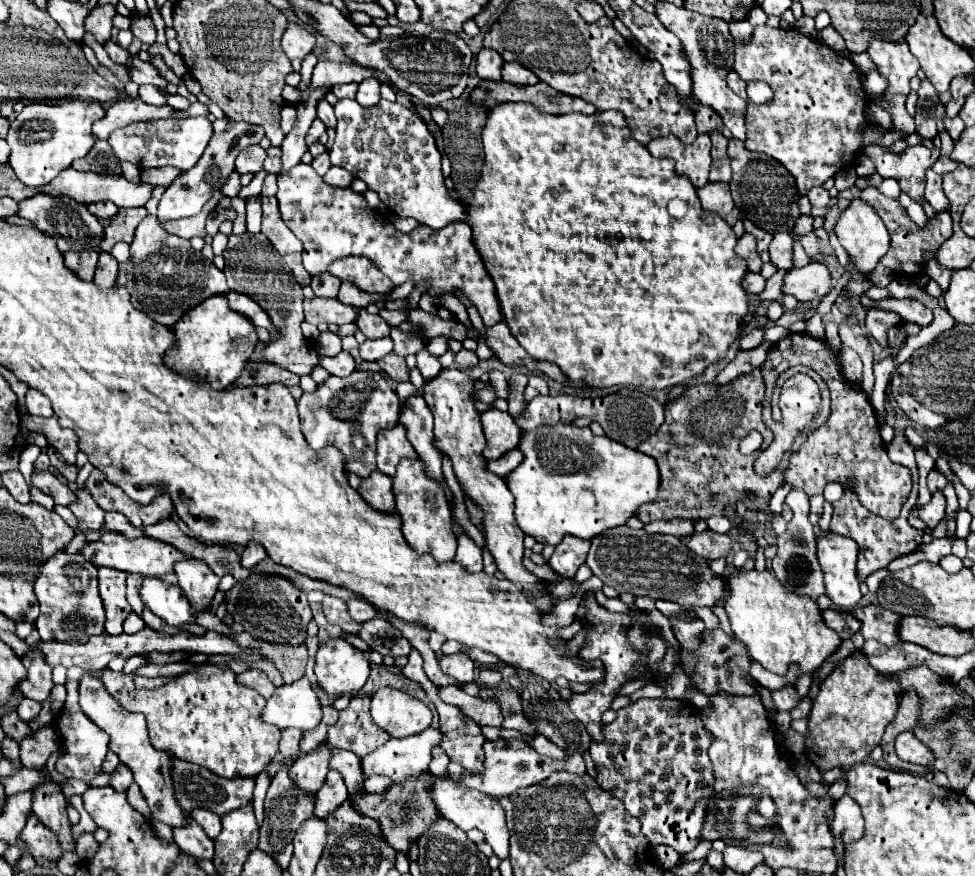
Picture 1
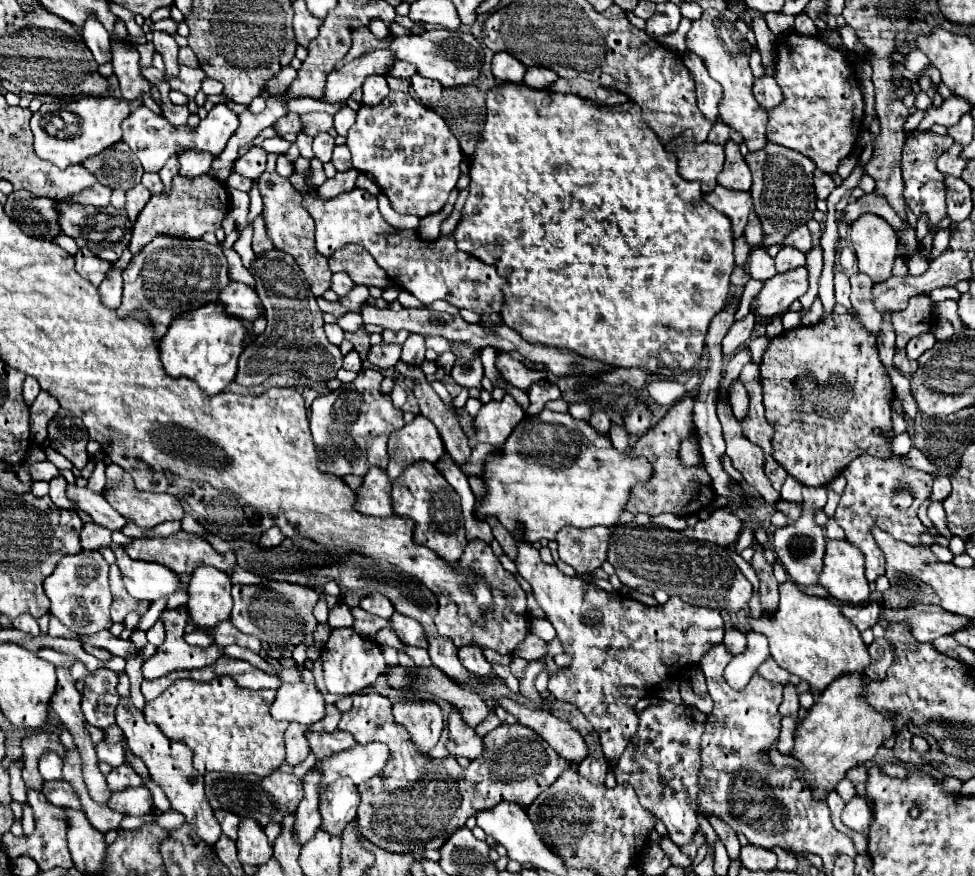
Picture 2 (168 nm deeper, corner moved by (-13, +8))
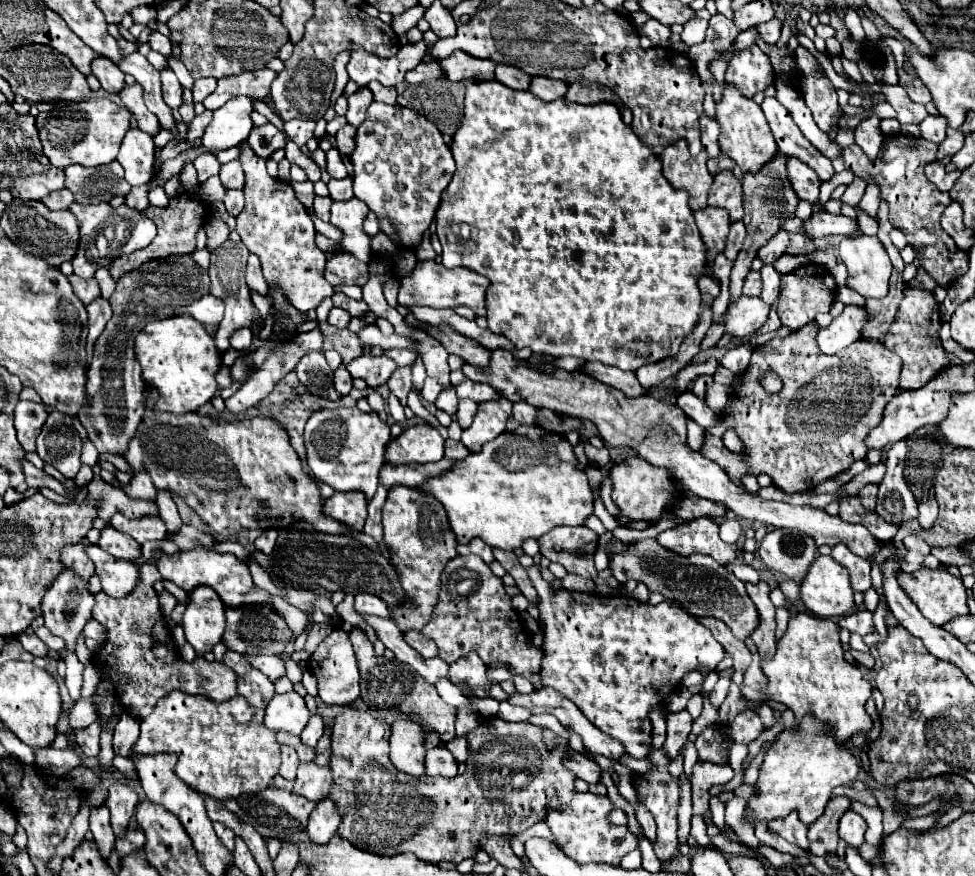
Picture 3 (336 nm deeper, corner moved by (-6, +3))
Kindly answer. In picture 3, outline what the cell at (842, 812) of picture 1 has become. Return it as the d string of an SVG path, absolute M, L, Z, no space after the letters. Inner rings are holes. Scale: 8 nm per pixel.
M845 811L839 819L839 837L851 847L859 847L865 841L865 829L865 819L855 811Z

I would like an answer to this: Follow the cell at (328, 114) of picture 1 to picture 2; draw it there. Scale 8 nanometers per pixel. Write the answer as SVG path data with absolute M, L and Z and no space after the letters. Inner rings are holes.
M346 106L346 108L342 108L342 110L334 116L334 128L336 128L336 132L338 132L340 136L346 136L346 134L348 134L348 130L352 128L354 120L356 120L356 112L354 112L354 110L350 110L348 106Z

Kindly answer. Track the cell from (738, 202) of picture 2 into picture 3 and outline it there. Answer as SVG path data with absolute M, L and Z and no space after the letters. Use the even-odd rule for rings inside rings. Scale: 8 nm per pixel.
M705 207L695 211L693 215L705 245L709 245L709 265L713 265L715 255L723 253L727 245L727 235L731 227L729 211L721 207Z

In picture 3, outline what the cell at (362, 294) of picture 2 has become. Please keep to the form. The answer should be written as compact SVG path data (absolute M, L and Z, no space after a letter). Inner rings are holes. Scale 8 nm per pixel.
M333 307L331 313L329 313L329 319L327 319L327 323L335 325L339 329L345 329L349 325L349 321L351 321L351 315L345 309L339 309L339 307Z

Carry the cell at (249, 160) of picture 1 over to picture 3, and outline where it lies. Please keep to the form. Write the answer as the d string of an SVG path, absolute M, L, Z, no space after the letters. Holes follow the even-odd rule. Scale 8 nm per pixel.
M239 159L221 165L219 177L221 177L221 183L225 185L225 189L243 189L243 185L245 185L245 175L243 175Z

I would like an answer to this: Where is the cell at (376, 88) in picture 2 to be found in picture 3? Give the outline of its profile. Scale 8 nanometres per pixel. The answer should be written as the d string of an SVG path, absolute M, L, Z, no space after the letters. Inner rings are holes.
M367 87L357 89L351 97L349 97L349 111L347 111L347 123L359 127L361 121L365 121L365 113L369 109L369 105L373 103L373 93Z

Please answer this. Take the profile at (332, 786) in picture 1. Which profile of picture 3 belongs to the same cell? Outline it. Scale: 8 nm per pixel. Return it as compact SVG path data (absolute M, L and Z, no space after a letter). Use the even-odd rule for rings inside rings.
M325 797L325 799L317 801L313 813L309 815L309 823L307 823L309 839L317 841L317 843L331 841L337 835L341 819L343 817L337 809L337 803L331 797Z

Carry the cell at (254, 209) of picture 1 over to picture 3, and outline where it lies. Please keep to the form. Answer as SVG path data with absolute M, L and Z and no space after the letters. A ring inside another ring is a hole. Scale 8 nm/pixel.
M253 253L249 255L249 263L247 263L247 285L249 285L253 291L261 293L261 295L267 293L267 283L265 283L265 277L263 277L263 273L261 273L261 261L259 261L259 257L253 255Z

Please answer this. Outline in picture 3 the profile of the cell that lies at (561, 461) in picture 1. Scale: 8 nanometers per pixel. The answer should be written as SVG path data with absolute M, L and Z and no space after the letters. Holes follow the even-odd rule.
M519 425L515 431L501 433L497 439L485 443L479 453L471 453L461 459L449 475L435 477L419 489L433 493L445 505L451 529L459 543L481 537L487 545L505 551L515 551L527 539L539 539L543 533L559 525L585 525L587 517L593 515L597 495L597 489L589 485L585 469L579 469L579 461L567 437L549 433L539 425Z

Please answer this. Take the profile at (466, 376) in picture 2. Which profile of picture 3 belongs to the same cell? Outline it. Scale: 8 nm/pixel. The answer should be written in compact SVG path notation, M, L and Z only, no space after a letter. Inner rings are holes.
M449 385L449 389L443 389L443 391L441 391L441 395L437 397L435 405L437 405L439 409L445 409L447 413L455 415L455 413L457 413L457 405L459 405L459 397L457 397L455 387L453 387L453 385Z

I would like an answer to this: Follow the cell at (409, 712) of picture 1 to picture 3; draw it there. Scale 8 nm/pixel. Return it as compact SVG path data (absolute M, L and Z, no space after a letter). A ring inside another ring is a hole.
M401 719L391 725L391 761L397 769L403 773L409 773L413 777L421 777L425 773L425 731L419 723Z

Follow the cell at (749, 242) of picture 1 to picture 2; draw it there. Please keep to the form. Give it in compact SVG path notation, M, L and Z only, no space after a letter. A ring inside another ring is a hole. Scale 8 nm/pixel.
M754 248L750 254L750 278L766 282L774 274L776 274L774 258L770 258L764 248Z

